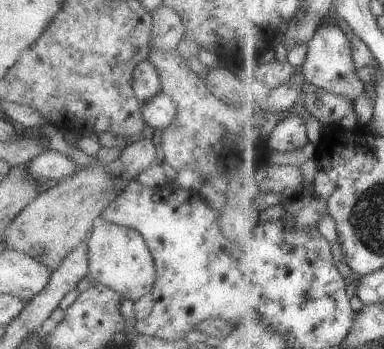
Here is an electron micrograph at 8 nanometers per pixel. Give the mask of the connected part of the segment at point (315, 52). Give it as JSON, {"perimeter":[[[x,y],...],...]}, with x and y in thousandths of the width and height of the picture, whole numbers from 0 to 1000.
{"perimeter":[[[836,72],[802,132],[807,143],[797,178],[784,195],[799,238],[813,238],[849,264],[901,278],[914,292],[945,269],[951,238],[956,238],[953,209],[948,201],[930,201],[914,115],[898,103],[898,92],[888,92],[883,74]]]}

